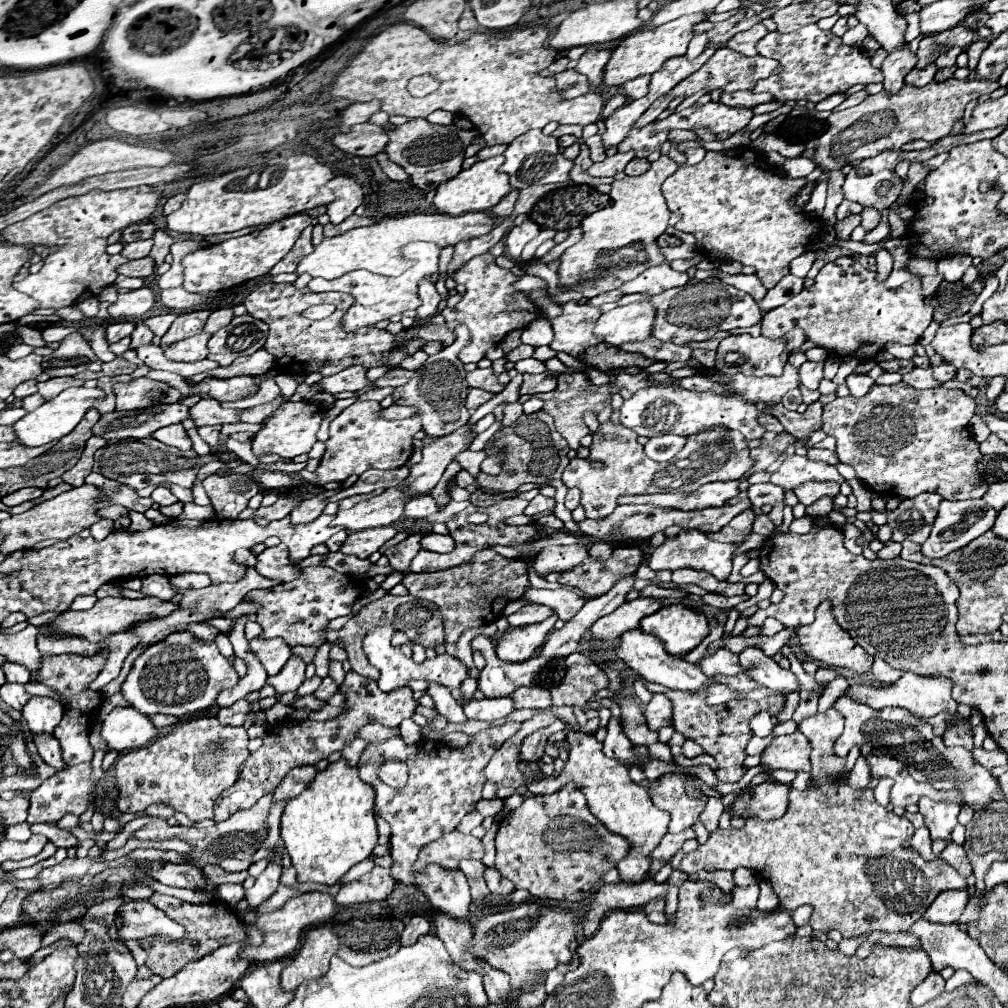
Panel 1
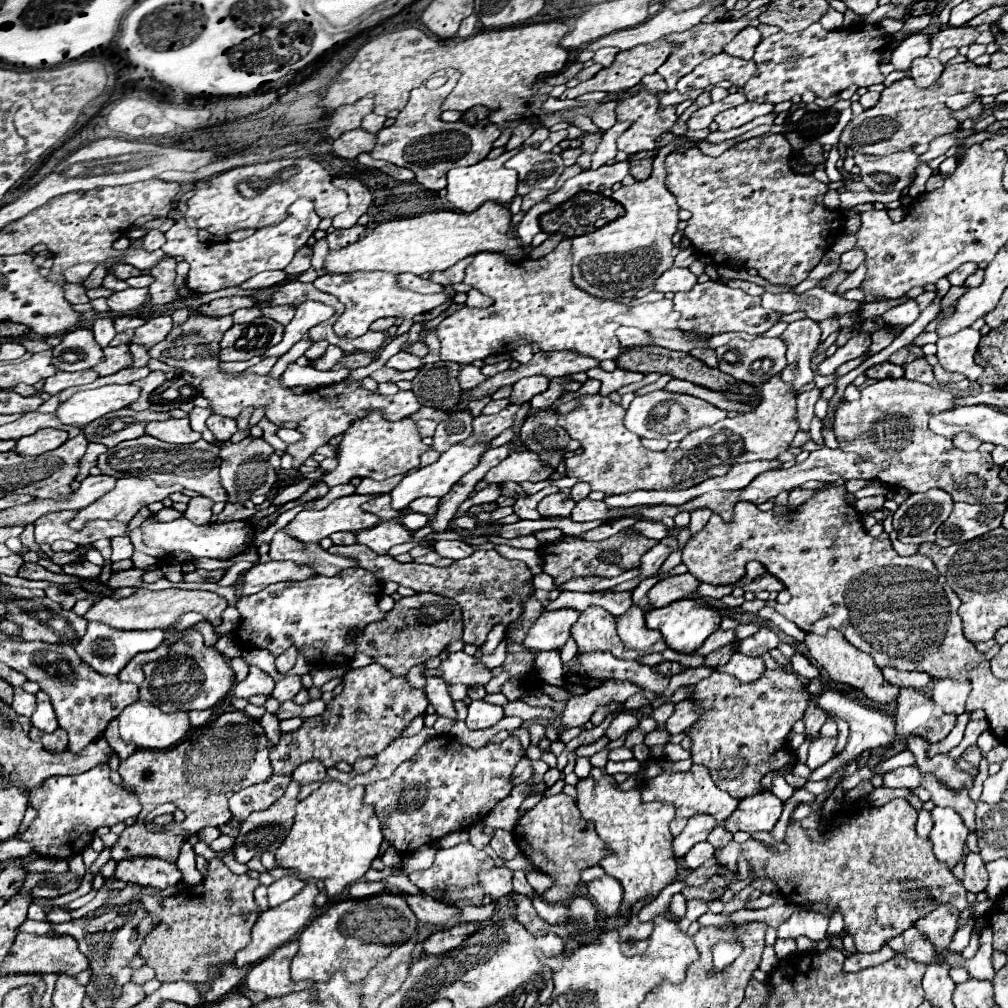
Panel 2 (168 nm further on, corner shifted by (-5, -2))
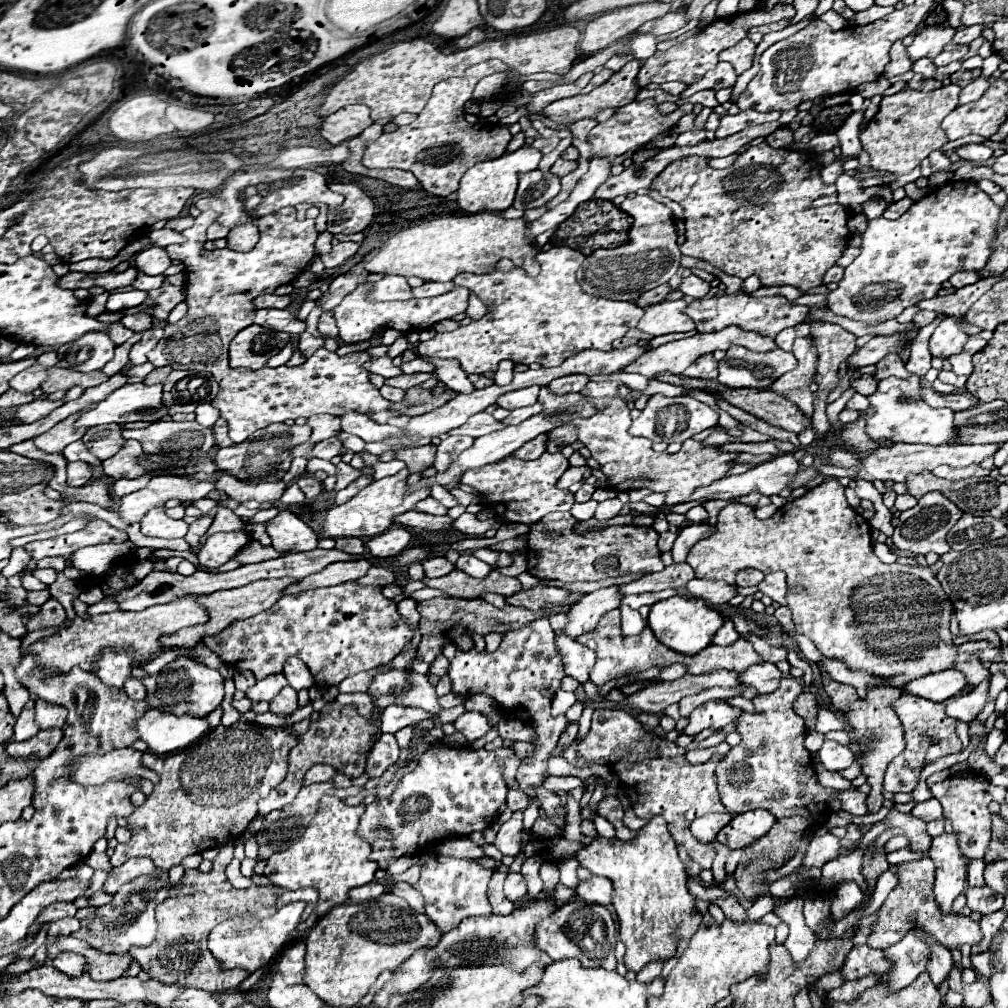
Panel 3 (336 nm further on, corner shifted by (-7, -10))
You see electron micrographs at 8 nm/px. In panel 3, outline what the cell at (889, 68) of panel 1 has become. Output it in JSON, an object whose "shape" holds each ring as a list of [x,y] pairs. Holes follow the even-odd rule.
{"shape":[[[926,26],[922,32],[916,34],[914,42],[906,48],[908,56],[912,62],[920,60],[920,58],[930,58],[934,60],[942,48],[952,40],[954,36],[954,28],[938,28],[938,26]]]}

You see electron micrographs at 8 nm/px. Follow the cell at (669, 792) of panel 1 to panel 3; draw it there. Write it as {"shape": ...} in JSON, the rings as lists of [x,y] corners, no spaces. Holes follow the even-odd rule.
{"shape":[[[596,708],[592,716],[592,726],[586,738],[580,744],[572,744],[564,750],[564,758],[574,764],[574,758],[582,754],[586,760],[606,758],[608,766],[618,774],[622,790],[628,794],[632,808],[638,818],[650,820],[654,814],[662,814],[668,822],[668,830],[678,846],[684,846],[692,862],[698,862],[702,868],[710,868],[714,852],[710,846],[702,846],[690,834],[690,822],[698,814],[726,812],[718,798],[714,768],[720,756],[708,760],[706,764],[692,766],[684,758],[686,750],[678,748],[674,742],[664,742],[660,736],[648,734],[640,722],[630,716],[626,710],[602,710]],[[640,744],[640,752],[634,752]]]}

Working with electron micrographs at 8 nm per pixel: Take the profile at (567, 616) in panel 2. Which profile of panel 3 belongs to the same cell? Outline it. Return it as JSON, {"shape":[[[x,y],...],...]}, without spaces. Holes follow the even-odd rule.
{"shape":[[[610,586],[610,588],[600,588],[596,592],[586,594],[578,604],[574,604],[568,612],[566,612],[566,626],[562,630],[562,634],[570,636],[570,638],[578,638],[580,634],[592,632],[598,624],[598,618],[620,606],[620,598],[622,594],[618,594],[618,588]]]}

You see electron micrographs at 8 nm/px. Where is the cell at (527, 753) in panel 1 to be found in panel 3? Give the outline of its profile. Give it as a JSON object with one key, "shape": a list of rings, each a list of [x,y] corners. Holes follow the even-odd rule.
{"shape":[[[510,788],[508,790],[508,796],[506,796],[506,806],[516,812],[516,810],[526,810],[528,806],[528,796],[522,792],[522,790],[514,790]]]}

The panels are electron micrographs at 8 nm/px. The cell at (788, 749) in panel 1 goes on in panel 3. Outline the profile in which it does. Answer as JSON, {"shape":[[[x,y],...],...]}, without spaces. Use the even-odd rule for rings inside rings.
{"shape":[[[832,740],[824,742],[824,746],[818,750],[818,758],[826,770],[842,770],[854,762],[852,750]]]}

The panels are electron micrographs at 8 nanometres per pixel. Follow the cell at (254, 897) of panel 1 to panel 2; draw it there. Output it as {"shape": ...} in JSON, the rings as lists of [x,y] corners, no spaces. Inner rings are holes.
{"shape":[[[284,876],[284,878],[276,880],[272,886],[268,886],[268,902],[270,902],[270,906],[278,906],[278,904],[290,900],[304,886],[306,886],[306,882],[302,882],[296,876]]]}

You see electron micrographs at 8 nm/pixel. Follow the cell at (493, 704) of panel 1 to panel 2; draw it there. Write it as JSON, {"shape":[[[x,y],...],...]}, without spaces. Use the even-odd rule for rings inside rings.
{"shape":[[[474,700],[468,706],[468,718],[466,718],[466,726],[470,730],[482,730],[482,728],[490,728],[494,726],[498,720],[504,718],[504,710],[502,706],[496,704],[488,704],[484,700]]]}

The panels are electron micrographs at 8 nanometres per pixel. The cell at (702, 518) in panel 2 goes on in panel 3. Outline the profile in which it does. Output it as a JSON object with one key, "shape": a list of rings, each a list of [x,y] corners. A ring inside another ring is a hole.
{"shape":[[[694,506],[694,508],[690,508],[690,510],[686,512],[686,518],[688,518],[688,522],[692,522],[692,524],[708,522],[708,512],[706,512],[702,506]]]}

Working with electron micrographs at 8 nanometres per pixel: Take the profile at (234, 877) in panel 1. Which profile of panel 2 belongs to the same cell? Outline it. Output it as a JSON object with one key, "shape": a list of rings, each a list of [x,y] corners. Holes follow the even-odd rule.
{"shape":[[[231,849],[218,852],[206,862],[208,872],[194,888],[188,888],[186,892],[170,898],[142,896],[146,910],[160,916],[162,924],[144,938],[138,954],[150,968],[154,968],[160,982],[208,982],[212,978],[212,966],[222,962],[232,964],[236,952],[250,942],[250,930],[260,916],[260,910],[254,902],[254,890],[260,886],[260,880],[252,880],[248,874],[238,876],[228,870],[222,857],[229,851]],[[190,896],[194,904],[186,904],[190,902]],[[180,898],[186,902],[180,902]]]}

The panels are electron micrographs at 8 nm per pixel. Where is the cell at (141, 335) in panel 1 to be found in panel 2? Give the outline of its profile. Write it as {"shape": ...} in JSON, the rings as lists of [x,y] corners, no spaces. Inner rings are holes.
{"shape":[[[130,344],[130,352],[132,352],[132,364],[130,364],[130,368],[140,368],[140,366],[146,366],[146,362],[150,360],[148,350],[146,350],[146,348],[142,348],[142,346]]]}

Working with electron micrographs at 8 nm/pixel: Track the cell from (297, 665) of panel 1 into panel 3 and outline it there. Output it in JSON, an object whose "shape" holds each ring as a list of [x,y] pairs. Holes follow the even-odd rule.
{"shape":[[[284,686],[282,692],[270,702],[270,712],[274,714],[292,714],[298,708],[298,696],[292,686]]]}

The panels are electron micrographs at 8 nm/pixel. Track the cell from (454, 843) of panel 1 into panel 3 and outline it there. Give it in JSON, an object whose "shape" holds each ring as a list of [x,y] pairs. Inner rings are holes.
{"shape":[[[434,856],[422,866],[420,880],[414,888],[426,900],[426,914],[428,918],[442,930],[454,930],[464,918],[468,916],[486,916],[492,914],[492,906],[486,898],[486,888],[490,882],[492,870],[484,868],[472,858],[454,858],[454,856]]]}

